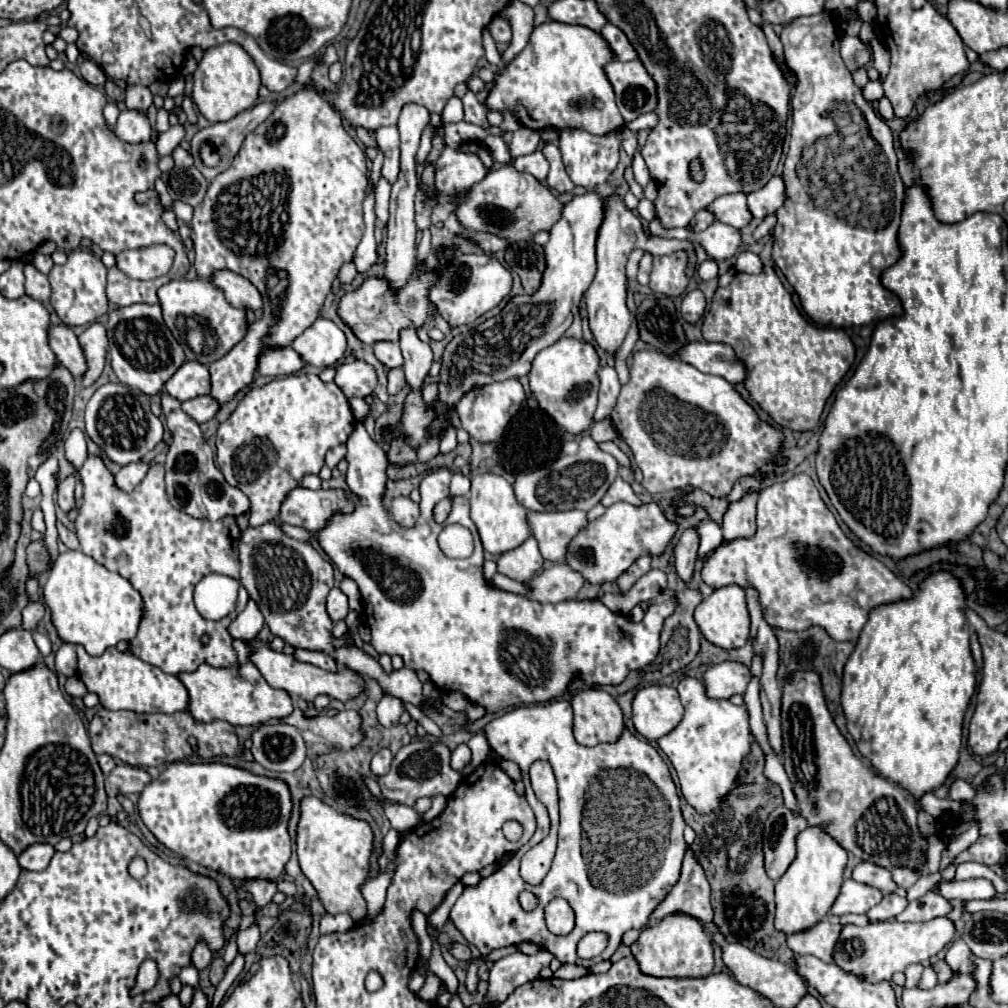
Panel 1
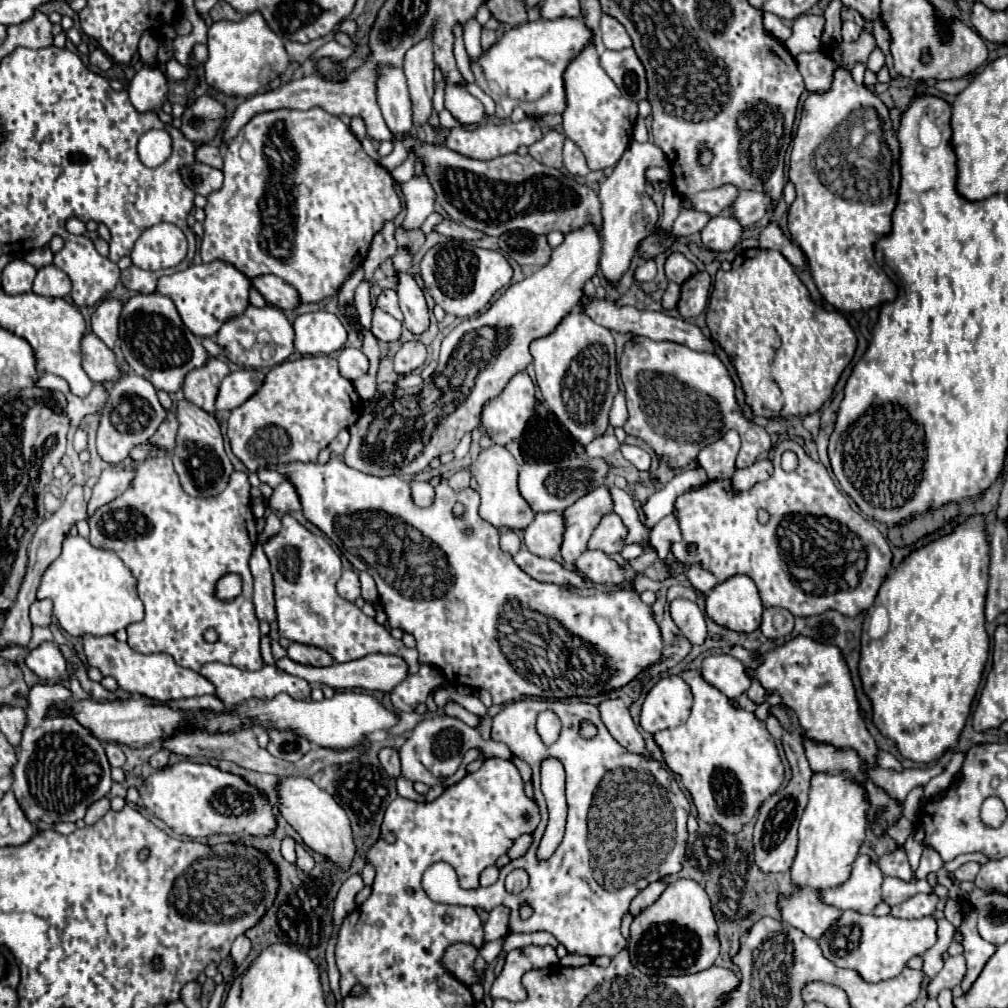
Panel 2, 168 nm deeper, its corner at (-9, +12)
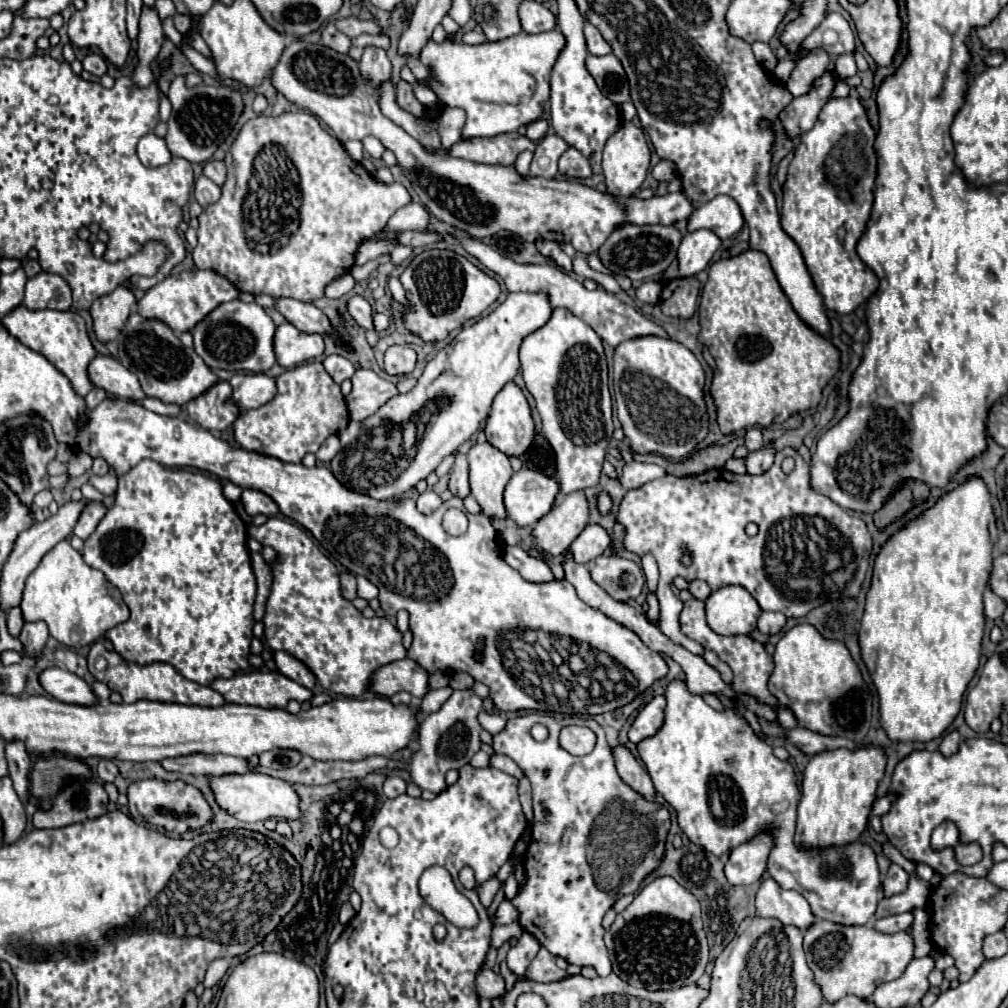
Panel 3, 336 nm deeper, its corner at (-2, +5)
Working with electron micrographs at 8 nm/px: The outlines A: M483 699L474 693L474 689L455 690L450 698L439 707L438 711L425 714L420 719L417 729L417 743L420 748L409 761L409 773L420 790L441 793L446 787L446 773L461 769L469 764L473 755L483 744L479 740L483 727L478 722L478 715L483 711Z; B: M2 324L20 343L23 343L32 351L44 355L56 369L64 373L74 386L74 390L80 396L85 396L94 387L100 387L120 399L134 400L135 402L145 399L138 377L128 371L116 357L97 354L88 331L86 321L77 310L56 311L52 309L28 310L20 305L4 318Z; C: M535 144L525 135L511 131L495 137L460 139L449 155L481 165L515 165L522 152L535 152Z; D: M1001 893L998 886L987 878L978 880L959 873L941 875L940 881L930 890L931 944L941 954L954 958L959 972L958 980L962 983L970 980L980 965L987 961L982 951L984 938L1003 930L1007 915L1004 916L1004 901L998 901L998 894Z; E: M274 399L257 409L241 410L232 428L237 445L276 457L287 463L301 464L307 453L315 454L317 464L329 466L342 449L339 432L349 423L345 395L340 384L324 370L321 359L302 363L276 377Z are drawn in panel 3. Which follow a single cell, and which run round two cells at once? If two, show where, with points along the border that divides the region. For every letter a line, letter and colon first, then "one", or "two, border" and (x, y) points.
A: one
B: two, border (97, 354), (90, 361), (87, 369), (89, 379), (95, 386)
C: one
D: one
E: two, border (337, 435), (331, 434), (328, 436), (319, 445), (315, 454)

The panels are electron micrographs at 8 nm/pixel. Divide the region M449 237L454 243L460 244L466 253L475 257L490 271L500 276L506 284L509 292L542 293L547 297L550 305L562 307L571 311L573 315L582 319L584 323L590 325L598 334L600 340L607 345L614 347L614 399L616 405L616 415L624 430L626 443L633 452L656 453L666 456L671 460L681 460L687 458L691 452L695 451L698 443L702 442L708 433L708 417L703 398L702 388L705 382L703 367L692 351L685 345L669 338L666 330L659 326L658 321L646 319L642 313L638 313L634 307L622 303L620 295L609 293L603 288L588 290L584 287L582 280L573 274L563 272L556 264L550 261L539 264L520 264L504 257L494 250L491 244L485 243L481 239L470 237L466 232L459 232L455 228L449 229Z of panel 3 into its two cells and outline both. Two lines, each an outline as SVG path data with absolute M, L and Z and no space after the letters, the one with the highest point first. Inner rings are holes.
M455 228L449 229L449 237L454 237L452 241L460 244L466 253L478 259L486 269L499 275L500 279L506 284L507 291L542 293L543 296L547 297L547 301L553 308L562 307L571 311L573 315L590 325L598 334L600 340L611 347L615 348L627 339L645 337L646 335L667 336L666 330L659 326L658 321L655 320L654 323L652 319L646 319L642 313L638 313L634 307L622 303L619 299L622 298L620 295L609 293L601 287L588 290L584 287L582 280L576 278L573 274L563 272L561 268L550 261L539 264L520 264L498 253L498 250L494 250L491 244L470 237L466 232L459 232Z
M646 335L622 341L614 348L616 415L633 452L656 453L671 460L687 458L708 433L702 388L703 367L685 345L666 337Z

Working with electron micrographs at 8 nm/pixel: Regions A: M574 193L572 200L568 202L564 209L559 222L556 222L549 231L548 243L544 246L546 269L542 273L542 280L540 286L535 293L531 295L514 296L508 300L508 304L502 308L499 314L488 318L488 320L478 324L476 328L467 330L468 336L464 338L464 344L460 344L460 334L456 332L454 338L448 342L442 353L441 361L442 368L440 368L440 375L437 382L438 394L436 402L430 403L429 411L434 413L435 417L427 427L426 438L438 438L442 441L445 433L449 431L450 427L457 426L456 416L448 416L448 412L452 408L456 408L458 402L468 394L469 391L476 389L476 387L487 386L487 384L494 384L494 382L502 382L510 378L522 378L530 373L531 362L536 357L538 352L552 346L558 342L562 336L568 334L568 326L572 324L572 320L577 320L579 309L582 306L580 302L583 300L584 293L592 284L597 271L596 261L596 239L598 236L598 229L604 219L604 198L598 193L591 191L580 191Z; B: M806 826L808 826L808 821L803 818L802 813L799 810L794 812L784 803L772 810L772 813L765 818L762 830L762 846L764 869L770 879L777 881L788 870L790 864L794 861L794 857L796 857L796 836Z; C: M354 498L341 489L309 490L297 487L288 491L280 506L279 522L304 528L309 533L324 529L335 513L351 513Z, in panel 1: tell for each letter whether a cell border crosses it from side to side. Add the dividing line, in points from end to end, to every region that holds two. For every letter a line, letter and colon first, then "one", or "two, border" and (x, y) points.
A: one
B: one
C: one

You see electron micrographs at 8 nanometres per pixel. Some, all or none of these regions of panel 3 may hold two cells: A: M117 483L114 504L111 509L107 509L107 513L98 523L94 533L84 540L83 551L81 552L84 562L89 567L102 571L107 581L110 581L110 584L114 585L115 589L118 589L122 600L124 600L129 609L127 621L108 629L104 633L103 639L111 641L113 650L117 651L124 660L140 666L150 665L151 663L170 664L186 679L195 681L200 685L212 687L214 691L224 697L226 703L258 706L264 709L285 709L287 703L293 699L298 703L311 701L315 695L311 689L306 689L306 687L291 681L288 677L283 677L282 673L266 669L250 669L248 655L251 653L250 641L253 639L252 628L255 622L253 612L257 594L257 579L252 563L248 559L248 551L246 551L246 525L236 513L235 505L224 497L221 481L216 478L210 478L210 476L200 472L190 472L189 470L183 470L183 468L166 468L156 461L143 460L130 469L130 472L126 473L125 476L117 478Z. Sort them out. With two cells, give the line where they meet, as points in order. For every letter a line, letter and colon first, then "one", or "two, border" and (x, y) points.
A: two, border (250, 669), (240, 671), (229, 678), (219, 677), (210, 685)

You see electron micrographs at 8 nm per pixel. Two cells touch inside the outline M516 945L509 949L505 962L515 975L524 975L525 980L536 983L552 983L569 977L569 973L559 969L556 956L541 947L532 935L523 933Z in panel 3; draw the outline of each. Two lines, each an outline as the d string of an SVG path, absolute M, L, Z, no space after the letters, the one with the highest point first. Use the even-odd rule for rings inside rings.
M523 933L517 941L516 945L509 949L505 962L515 975L525 976L541 945L534 936L527 933Z
M540 947L536 957L528 966L525 980L535 981L536 983L552 983L568 978L569 973L566 970L559 969L556 958L548 949Z

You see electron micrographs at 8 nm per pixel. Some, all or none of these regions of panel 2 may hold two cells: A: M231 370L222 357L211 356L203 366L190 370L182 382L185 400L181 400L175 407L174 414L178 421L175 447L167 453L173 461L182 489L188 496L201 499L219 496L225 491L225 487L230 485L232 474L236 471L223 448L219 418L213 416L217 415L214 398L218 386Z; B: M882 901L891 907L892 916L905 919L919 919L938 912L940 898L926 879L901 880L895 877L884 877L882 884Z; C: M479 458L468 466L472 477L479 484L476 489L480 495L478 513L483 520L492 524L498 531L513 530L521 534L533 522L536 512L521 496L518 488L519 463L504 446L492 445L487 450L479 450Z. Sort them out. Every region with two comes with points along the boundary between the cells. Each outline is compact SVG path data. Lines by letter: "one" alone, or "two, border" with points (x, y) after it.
A: two, border (185, 399), (192, 401), (205, 410), (214, 412)
B: two, border (933, 890), (915, 893), (901, 903), (891, 907)
C: one

